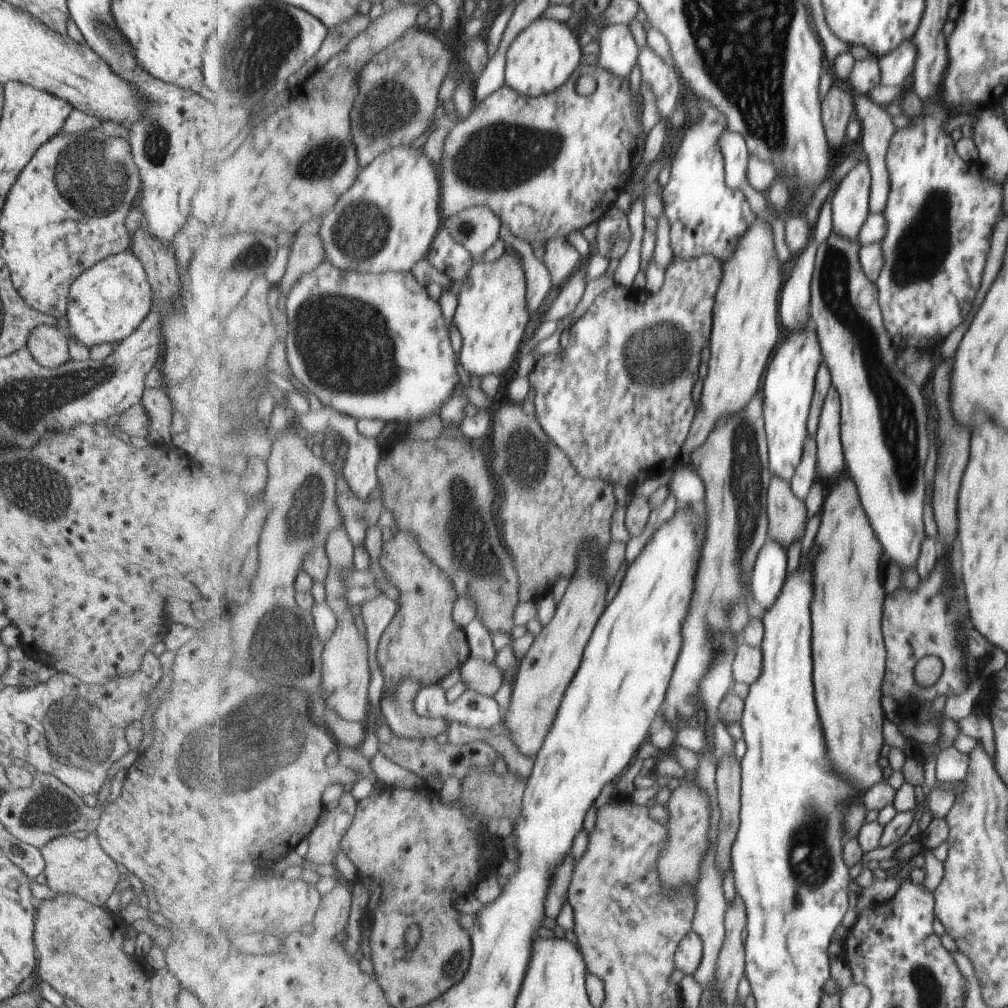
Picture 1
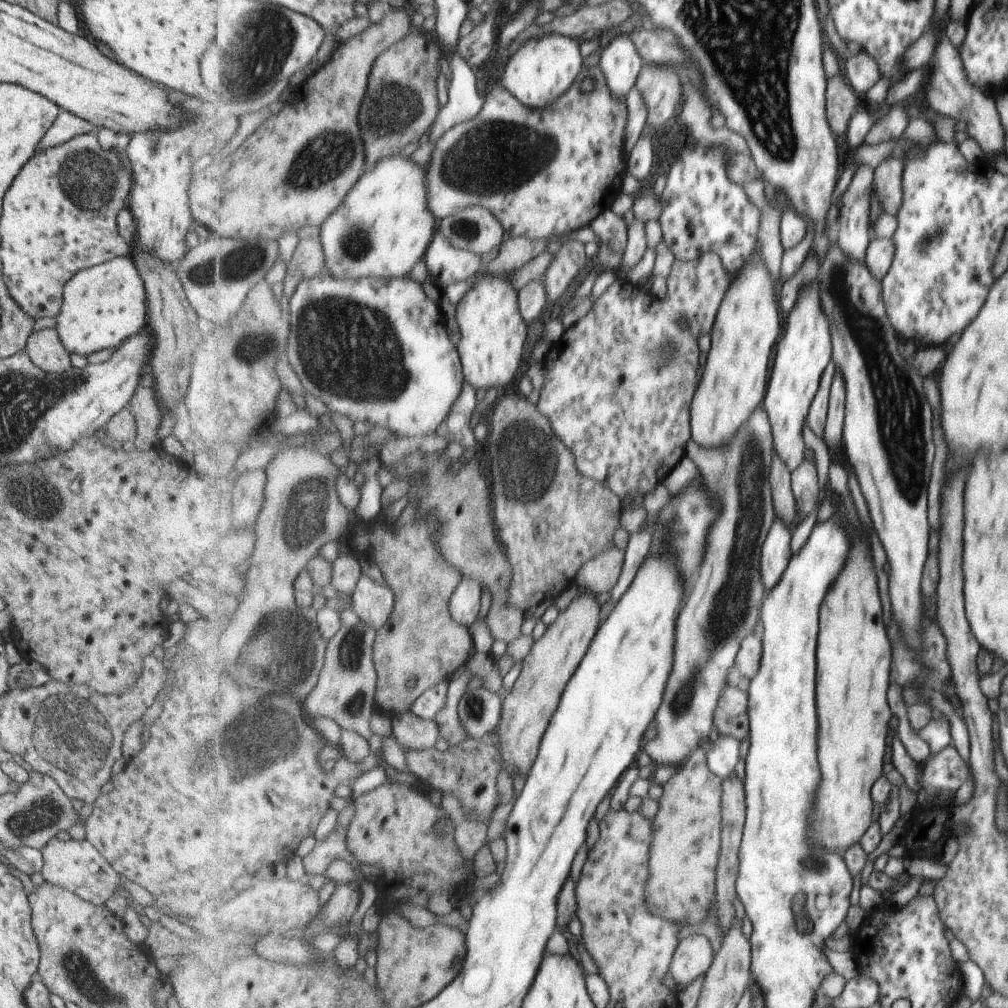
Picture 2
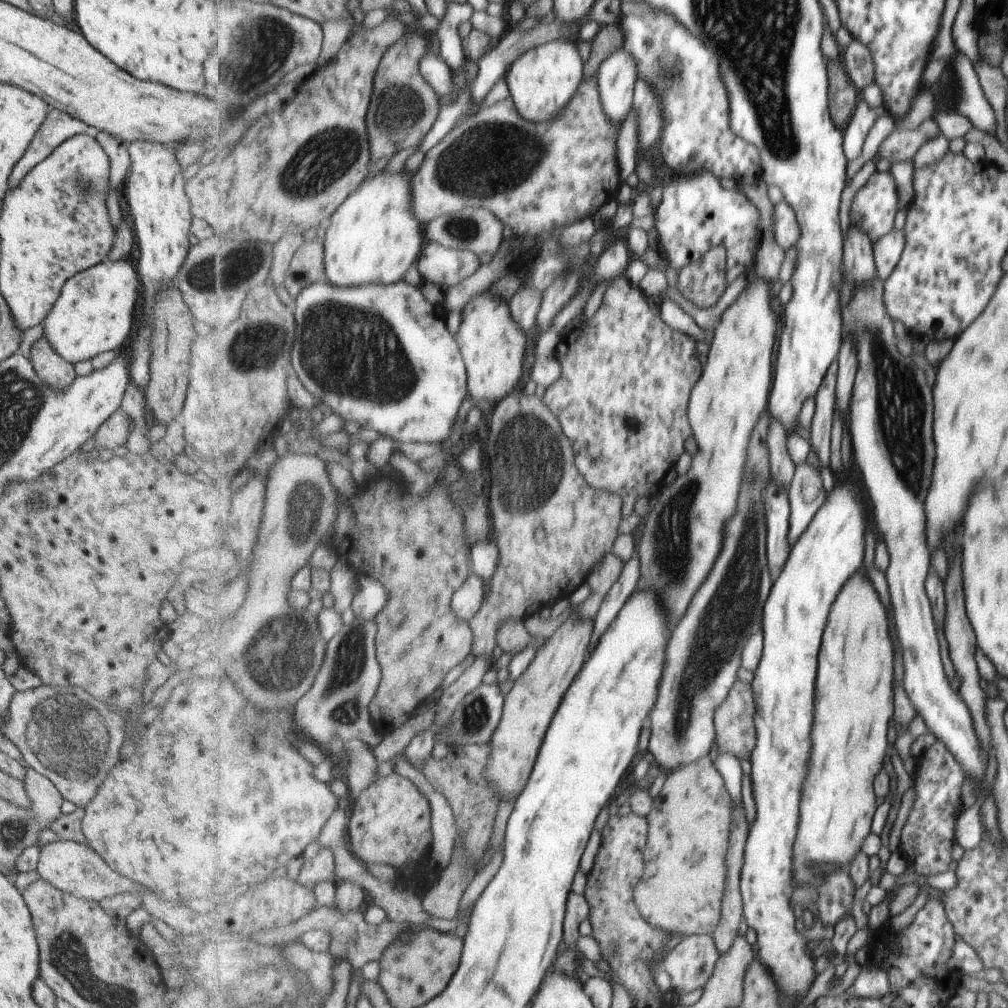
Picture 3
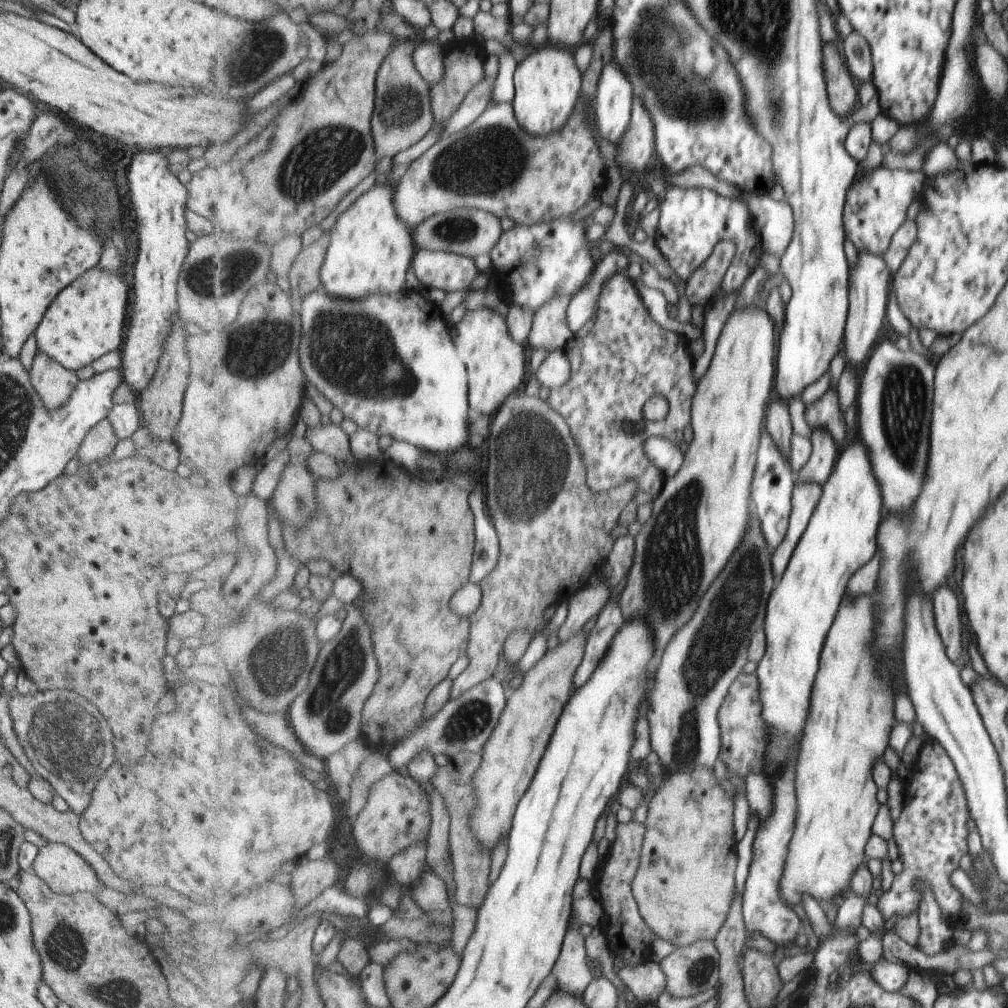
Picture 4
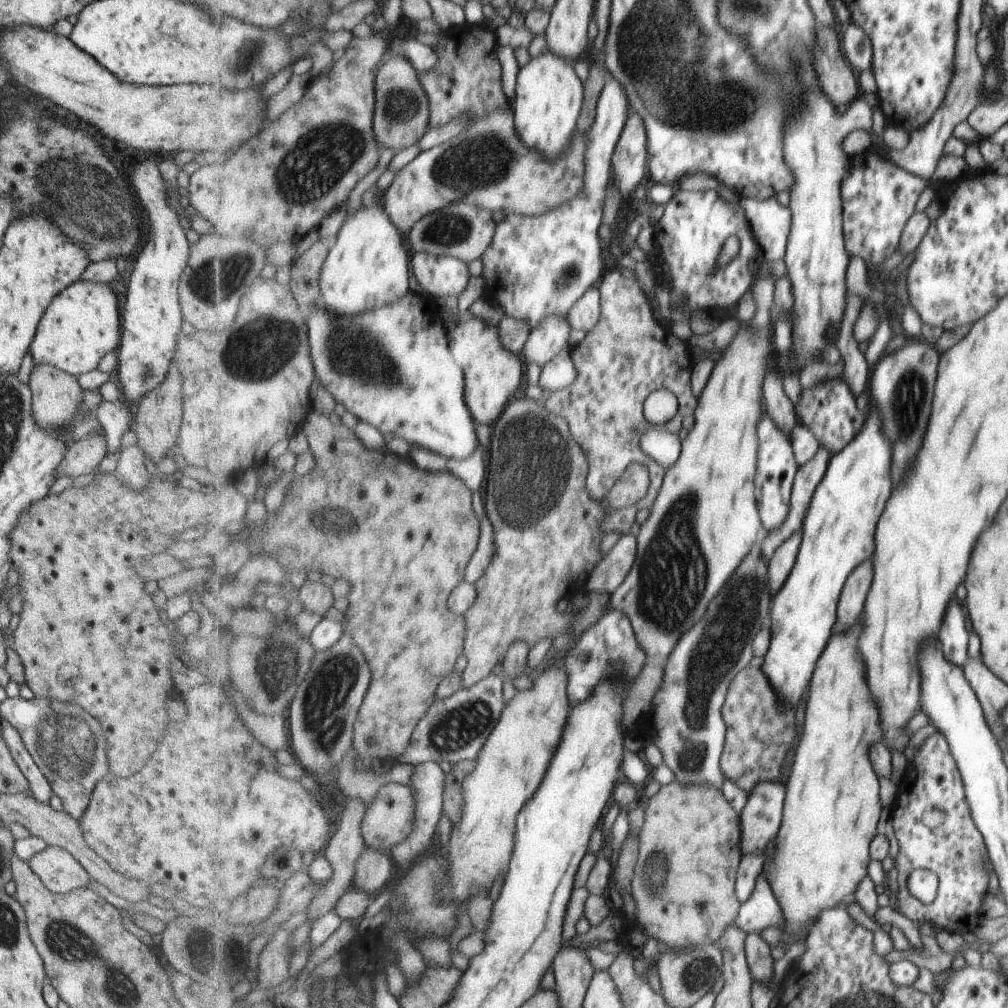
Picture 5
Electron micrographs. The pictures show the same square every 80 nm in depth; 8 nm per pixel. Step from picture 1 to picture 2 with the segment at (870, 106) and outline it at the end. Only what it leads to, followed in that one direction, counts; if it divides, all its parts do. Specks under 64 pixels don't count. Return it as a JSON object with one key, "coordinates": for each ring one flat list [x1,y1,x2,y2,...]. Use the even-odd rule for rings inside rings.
{"coordinates":[[903,104,889,105,888,109,877,117,877,122,872,126,872,131,865,139,865,144,875,146,882,142,897,142,907,124,907,114],[897,153,885,157,875,169,876,197,880,203,884,204,885,214,894,215,901,202,902,170,902,164,899,162]]}

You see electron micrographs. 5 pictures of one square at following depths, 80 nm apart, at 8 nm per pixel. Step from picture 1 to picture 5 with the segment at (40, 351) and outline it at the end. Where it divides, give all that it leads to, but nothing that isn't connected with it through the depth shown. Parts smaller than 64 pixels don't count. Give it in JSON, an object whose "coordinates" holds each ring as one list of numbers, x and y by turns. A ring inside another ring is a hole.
{"coordinates":[[40,364,35,365,30,370,27,382,31,393,31,410,34,421,42,429,51,427,69,427,71,446,78,438,103,431,99,425,95,414,88,413,85,417,79,417,76,412,76,406,80,401,81,389,77,385,77,379,73,375,67,374,53,365]]}

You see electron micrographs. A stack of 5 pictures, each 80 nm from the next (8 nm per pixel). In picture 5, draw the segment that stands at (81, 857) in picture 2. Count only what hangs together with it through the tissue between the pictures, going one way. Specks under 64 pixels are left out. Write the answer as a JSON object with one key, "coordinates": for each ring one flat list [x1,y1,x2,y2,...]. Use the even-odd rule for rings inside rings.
{"coordinates":[[46,845,27,862,28,867,39,877,43,886,52,893,69,893,73,889,85,888,90,878,84,868,64,848]]}

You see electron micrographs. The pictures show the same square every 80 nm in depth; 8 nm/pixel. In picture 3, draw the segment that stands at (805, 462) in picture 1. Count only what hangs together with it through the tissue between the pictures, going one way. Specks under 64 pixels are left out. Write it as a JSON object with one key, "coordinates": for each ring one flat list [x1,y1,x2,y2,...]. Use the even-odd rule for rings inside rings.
{"coordinates":[[807,463,797,466,788,494,792,503,791,530,788,537,790,543,795,544,826,501,825,486,819,470]]}

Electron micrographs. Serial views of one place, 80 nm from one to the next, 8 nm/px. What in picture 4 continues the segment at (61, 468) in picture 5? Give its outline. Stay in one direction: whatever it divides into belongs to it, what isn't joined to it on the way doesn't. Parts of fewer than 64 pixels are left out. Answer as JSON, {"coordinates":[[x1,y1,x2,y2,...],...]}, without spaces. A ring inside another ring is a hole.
{"coordinates":[[107,417,101,419,80,442,75,454,80,460,78,466,100,462,102,458,112,454,118,440,115,433,113,433,109,419]]}

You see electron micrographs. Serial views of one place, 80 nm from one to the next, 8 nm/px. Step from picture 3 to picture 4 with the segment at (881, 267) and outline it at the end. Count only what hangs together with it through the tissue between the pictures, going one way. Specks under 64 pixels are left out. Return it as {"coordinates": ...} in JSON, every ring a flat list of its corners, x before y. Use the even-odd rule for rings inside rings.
{"coordinates":[[905,221,891,238,891,244,880,254,885,263,889,278,891,278,899,268,900,262,904,260,907,249,912,245,916,235,916,221]]}

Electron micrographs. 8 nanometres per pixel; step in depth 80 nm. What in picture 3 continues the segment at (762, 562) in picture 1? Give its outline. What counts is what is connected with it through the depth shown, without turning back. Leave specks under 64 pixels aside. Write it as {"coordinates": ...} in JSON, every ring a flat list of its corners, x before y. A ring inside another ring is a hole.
{"coordinates":[[774,479,765,488,764,505,768,514,768,541,766,549,768,565,774,582,780,577,780,572,788,564,792,554,790,543,792,503,786,489,779,487]]}

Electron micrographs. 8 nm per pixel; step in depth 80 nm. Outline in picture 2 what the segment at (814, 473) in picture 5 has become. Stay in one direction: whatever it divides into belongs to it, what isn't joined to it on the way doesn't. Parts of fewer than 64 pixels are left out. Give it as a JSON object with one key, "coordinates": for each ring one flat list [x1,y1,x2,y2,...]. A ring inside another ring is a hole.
{"coordinates":[[831,361,824,376,821,379,820,389,812,402,809,414,807,414,807,424,810,430,819,438,824,440,824,430,828,420,828,406,830,403,830,392,834,383,834,378,838,368,835,361]]}

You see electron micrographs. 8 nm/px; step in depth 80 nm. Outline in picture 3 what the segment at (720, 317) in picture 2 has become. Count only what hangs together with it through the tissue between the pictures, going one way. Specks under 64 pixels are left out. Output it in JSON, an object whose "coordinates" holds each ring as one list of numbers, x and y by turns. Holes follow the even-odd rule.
{"coordinates":[[754,275,737,300,724,310,716,325,708,355,704,358,705,372,690,398,689,420,693,423,693,437,697,438,701,450,693,457,691,470,665,487,657,504,644,518,644,535,637,543,642,575,635,591,655,589,662,596,666,609,669,606,669,614,675,620,687,612,695,593,713,568,713,562,720,557,725,542,725,523,737,512,737,498,744,481,752,432,761,414,767,410,772,394,777,330,779,318,771,304,767,279]]}

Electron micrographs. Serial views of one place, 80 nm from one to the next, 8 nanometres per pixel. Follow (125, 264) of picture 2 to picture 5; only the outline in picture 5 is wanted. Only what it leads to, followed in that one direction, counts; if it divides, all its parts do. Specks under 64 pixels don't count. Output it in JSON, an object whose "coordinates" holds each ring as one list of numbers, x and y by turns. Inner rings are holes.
{"coordinates":[[77,279,49,301,28,348,34,366,53,365,77,377,82,372,96,368,107,352,116,350,119,341,117,296,109,287,109,283]]}

